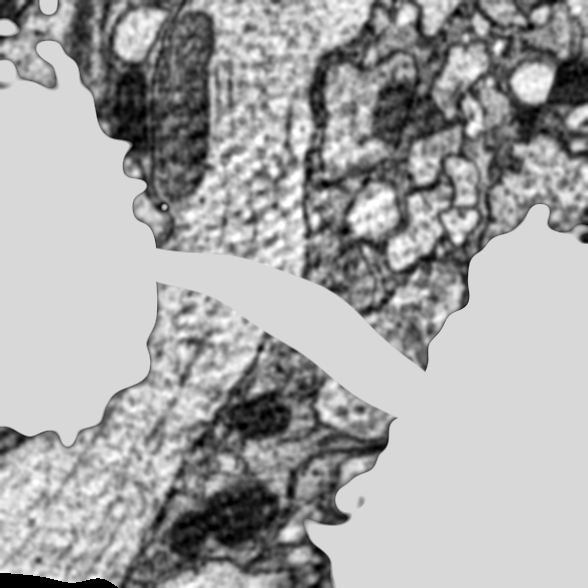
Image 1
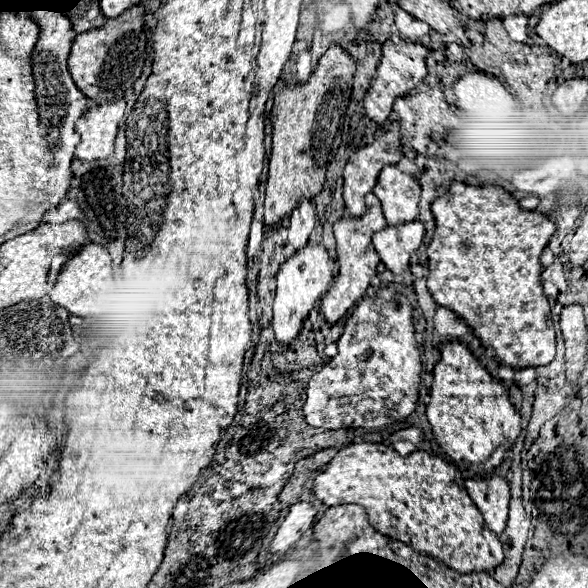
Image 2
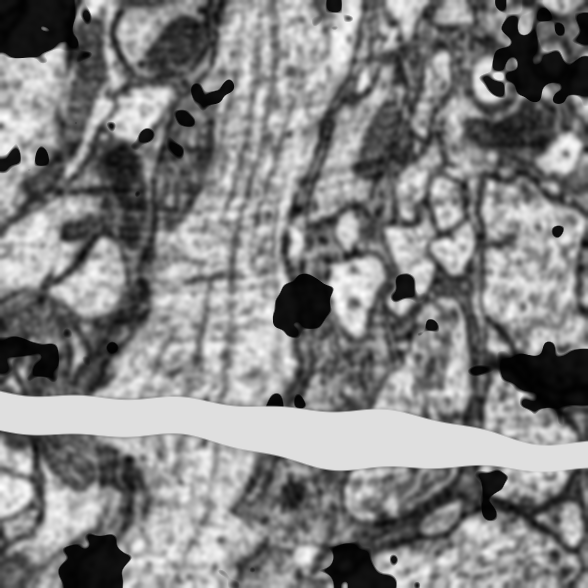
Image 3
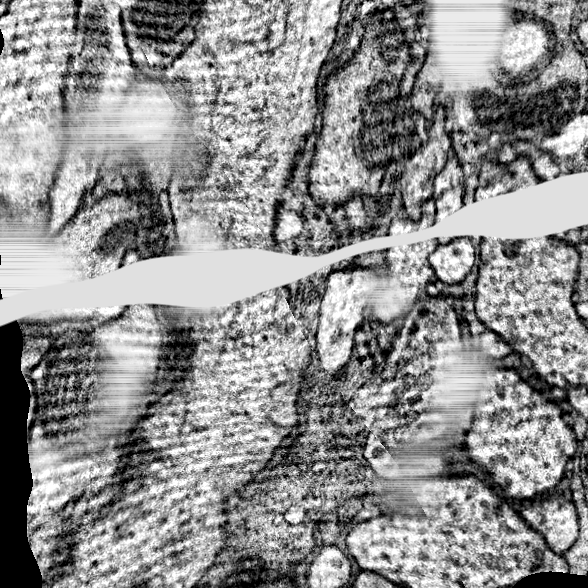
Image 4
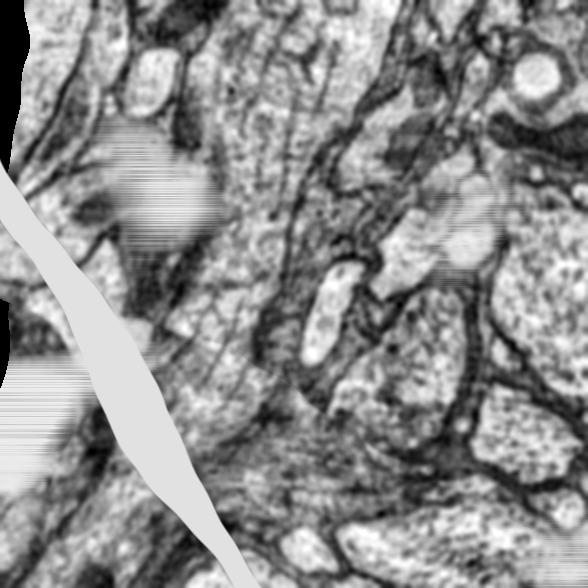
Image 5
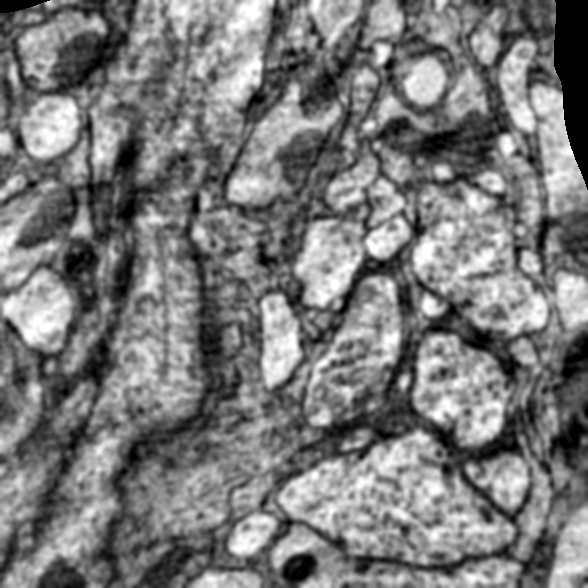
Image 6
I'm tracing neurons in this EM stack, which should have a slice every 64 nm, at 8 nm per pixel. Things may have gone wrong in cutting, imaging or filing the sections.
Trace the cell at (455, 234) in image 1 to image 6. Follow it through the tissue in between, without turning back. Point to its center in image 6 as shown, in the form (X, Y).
(384, 241)

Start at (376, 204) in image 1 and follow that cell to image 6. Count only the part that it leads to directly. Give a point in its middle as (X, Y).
(282, 355)

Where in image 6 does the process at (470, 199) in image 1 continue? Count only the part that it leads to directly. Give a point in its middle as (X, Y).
(385, 197)

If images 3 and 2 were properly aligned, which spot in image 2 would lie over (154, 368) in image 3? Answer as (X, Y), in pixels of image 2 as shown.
(132, 378)

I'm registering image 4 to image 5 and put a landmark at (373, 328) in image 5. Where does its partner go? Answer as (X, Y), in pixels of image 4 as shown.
(382, 348)

